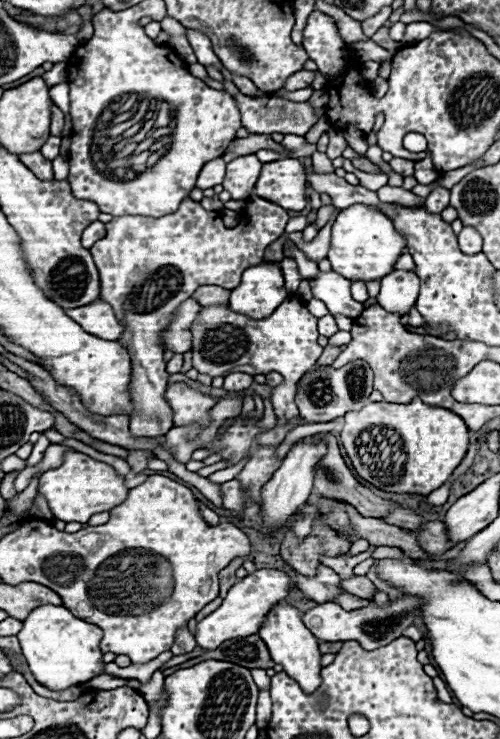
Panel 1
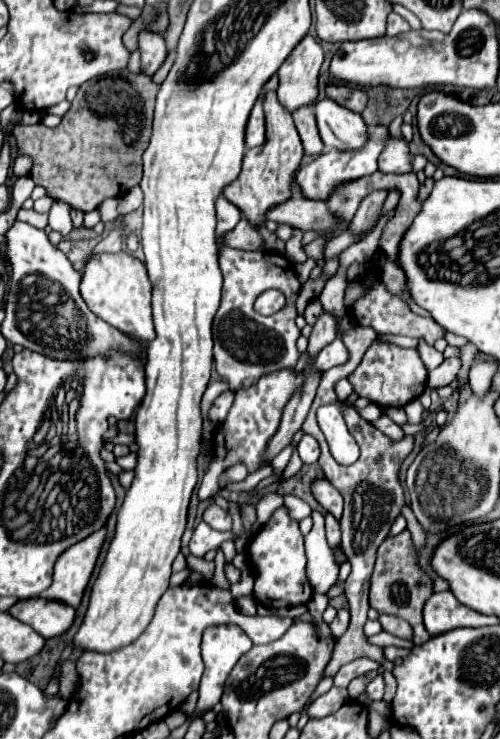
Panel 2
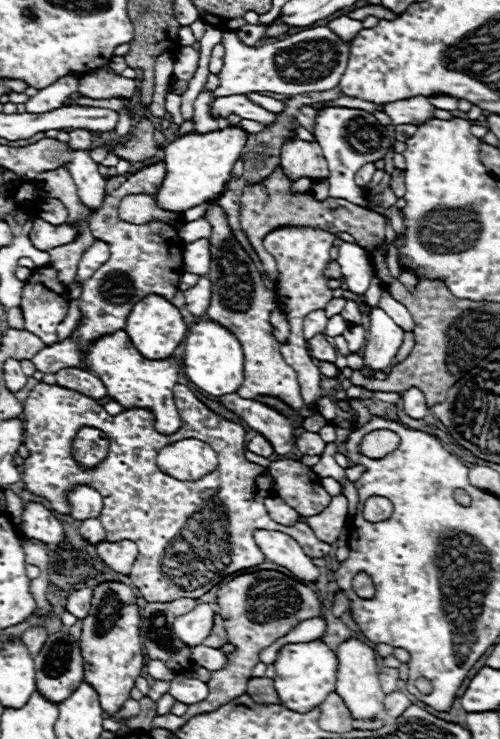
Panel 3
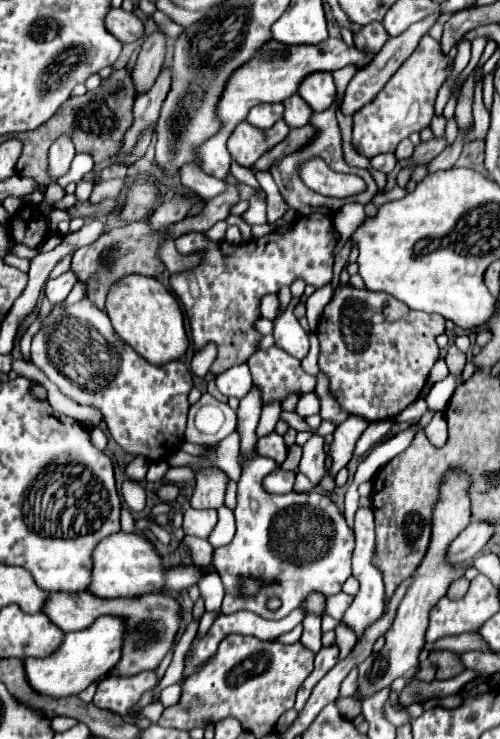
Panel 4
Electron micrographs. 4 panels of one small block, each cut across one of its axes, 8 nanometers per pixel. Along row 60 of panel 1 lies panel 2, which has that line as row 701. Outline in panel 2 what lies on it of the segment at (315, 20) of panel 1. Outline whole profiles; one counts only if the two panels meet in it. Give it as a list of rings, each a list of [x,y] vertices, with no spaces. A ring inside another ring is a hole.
[[[334,686],[326,694],[322,694],[318,700],[312,702],[312,706],[308,708],[308,714],[310,714],[310,718],[324,718],[324,716],[336,712],[338,708],[342,708],[348,700],[350,700],[348,690]]]

